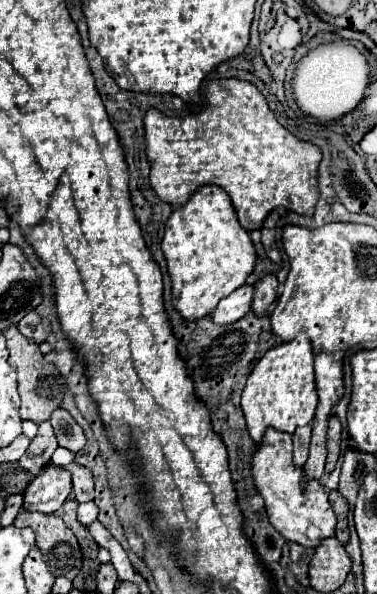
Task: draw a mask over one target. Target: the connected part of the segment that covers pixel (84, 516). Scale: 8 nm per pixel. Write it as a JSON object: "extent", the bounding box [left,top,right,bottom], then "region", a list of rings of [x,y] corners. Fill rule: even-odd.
{"extent":[77,501,99,525],"region":[[[91,501],[91,503],[83,503],[83,505],[79,505],[79,509],[77,509],[77,519],[79,519],[79,523],[83,523],[83,525],[91,525],[95,519],[97,519],[97,515],[99,515],[99,507]]]}

